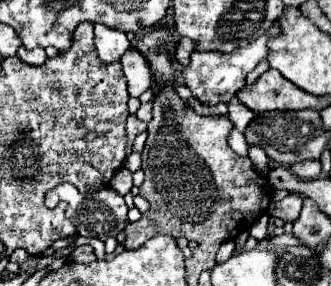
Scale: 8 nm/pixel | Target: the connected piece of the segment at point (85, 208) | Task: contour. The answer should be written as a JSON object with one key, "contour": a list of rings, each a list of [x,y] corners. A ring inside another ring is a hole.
{"contour":[[[61,184],[61,186],[57,186],[53,192],[47,194],[45,204],[47,204],[49,208],[53,208],[53,206],[59,204],[61,200],[67,202],[65,216],[75,224],[79,236],[107,240],[109,236],[117,236],[117,234],[127,226],[127,204],[125,204],[123,196],[119,196],[113,188],[103,188],[103,190],[93,192],[93,194],[81,194],[81,192],[77,192],[71,184]]]}

